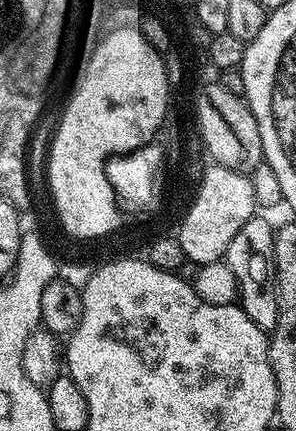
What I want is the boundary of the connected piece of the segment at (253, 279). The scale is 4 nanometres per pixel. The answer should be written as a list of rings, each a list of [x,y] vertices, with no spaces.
[[[253,217],[238,229],[234,241],[230,241],[230,249],[226,256],[226,262],[234,271],[237,278],[239,291],[238,305],[262,329],[270,333],[276,328],[278,313],[280,312],[280,296],[276,293],[276,258],[274,257],[274,245],[276,244],[277,228],[272,227],[268,219]]]

